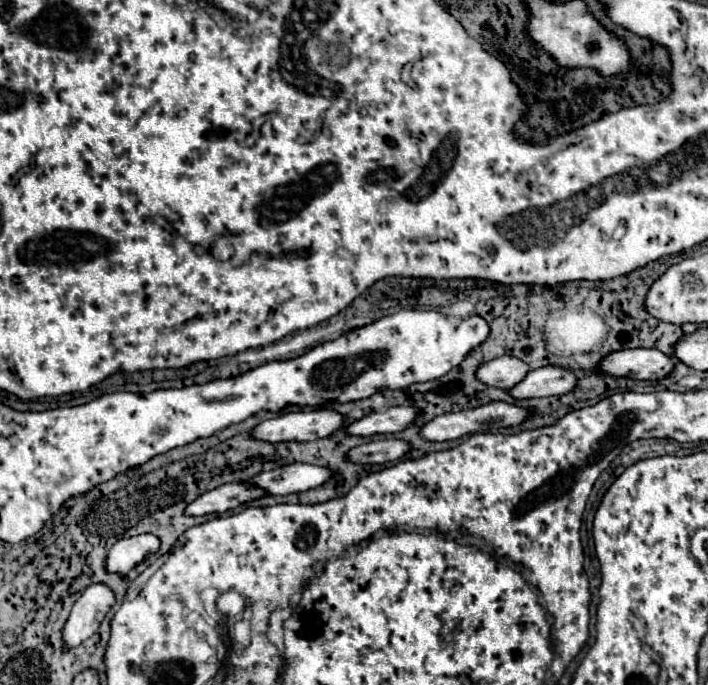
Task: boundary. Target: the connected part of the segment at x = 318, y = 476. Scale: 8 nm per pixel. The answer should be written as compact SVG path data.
M290 463L268 473L260 473L252 477L250 483L264 487L270 495L290 495L290 493L302 493L308 489L320 487L332 477L334 477L334 471L328 467Z

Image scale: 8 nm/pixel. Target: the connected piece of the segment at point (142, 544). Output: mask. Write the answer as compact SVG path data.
M152 533L136 535L130 539L120 539L108 553L106 569L110 573L128 573L138 563L142 563L148 555L160 549L160 541Z

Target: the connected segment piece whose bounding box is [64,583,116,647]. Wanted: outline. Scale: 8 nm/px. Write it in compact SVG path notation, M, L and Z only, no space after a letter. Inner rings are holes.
M96 583L90 585L82 597L76 601L70 619L64 627L64 643L66 647L76 647L84 639L92 637L98 631L98 625L104 621L106 613L112 609L116 601L114 591L104 585Z

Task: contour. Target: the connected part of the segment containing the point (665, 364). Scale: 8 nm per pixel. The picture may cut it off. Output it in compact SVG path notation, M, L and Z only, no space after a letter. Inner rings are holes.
M626 349L612 353L600 361L600 371L606 375L658 381L672 373L674 361L658 349Z

